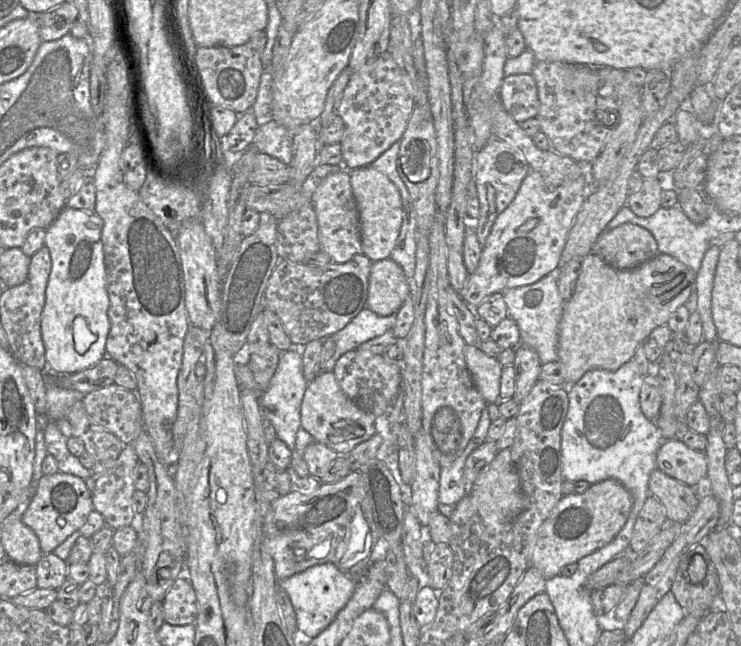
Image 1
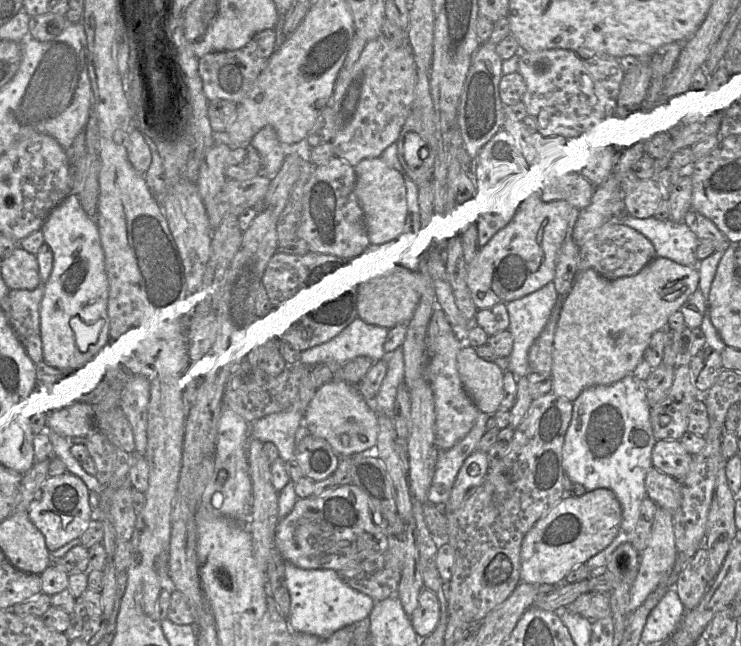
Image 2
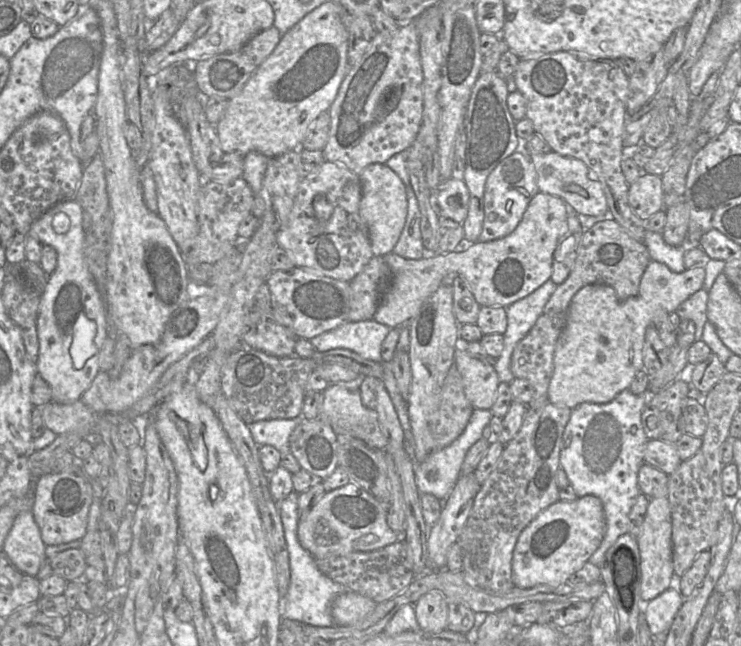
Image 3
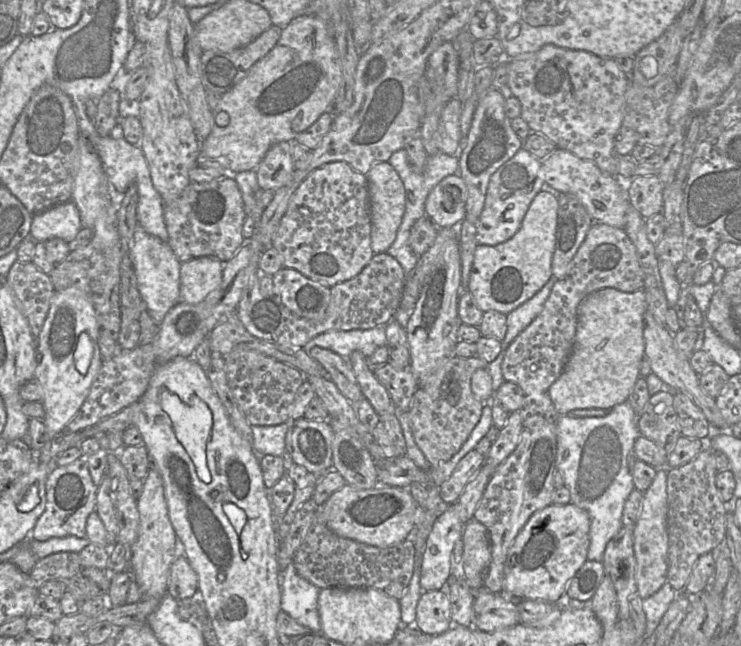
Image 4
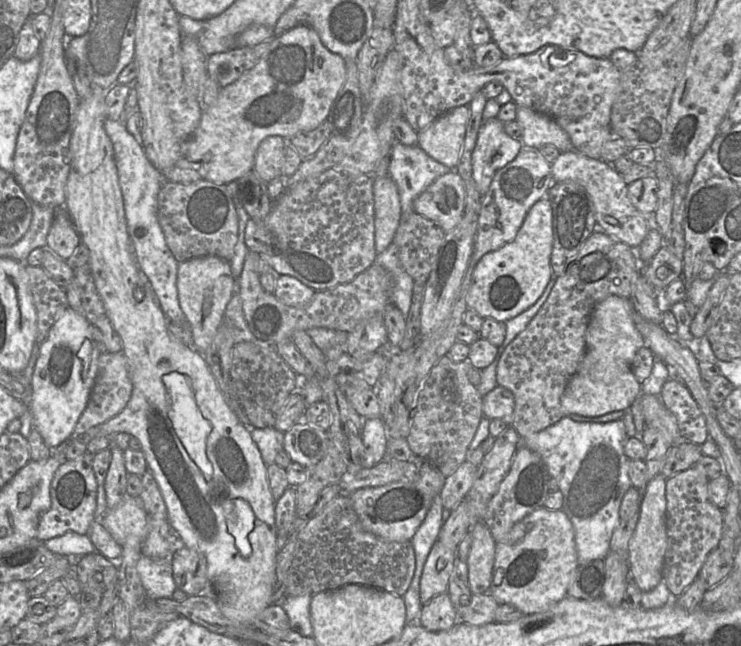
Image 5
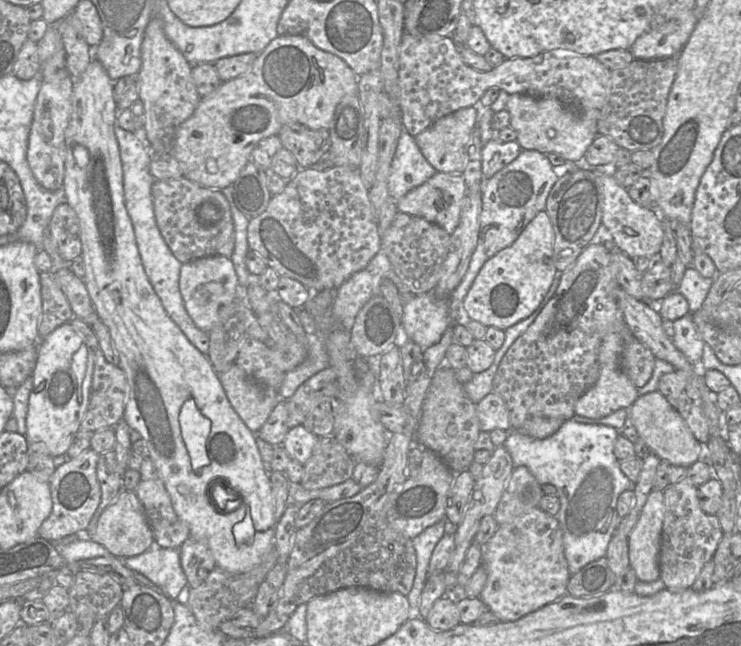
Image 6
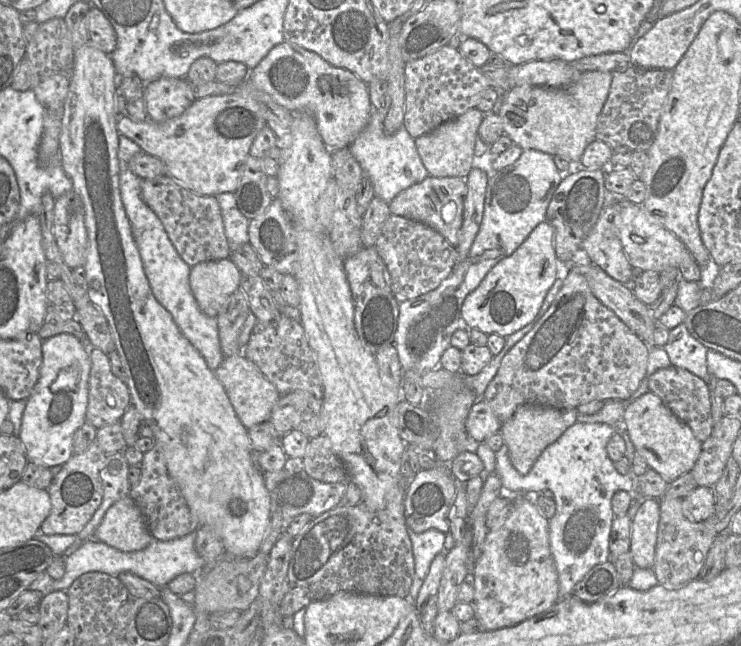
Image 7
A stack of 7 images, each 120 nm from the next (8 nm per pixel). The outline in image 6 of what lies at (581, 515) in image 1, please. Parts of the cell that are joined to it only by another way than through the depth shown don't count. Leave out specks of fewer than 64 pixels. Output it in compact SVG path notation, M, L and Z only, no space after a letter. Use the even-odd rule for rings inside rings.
M539 507L510 523L499 525L492 538L483 545L482 565L487 571L487 580L480 598L501 622L518 620L568 594L571 575L560 524L556 516ZM495 582L499 583L498 589L494 589Z

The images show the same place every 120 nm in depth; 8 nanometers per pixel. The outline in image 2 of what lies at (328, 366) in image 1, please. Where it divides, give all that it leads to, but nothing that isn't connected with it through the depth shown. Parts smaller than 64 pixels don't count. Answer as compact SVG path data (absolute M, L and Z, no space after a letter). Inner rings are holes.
M357 316L331 339L302 351L299 360L306 365L346 363L358 356L378 361L386 353L384 344L391 328L368 323Z

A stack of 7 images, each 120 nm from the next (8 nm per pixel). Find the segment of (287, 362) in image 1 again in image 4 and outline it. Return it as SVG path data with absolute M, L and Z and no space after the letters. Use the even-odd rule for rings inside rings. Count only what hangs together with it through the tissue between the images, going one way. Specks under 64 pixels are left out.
M290 422L279 425L254 426L253 450L258 456L273 455L281 456L286 452L285 437L289 430Z

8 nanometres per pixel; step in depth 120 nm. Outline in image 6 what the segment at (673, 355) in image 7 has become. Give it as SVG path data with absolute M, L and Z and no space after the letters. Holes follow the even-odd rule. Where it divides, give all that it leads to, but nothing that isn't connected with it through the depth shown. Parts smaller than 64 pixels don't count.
M688 314L673 321L673 325L672 342L692 364L698 367L705 341L697 331L692 315Z

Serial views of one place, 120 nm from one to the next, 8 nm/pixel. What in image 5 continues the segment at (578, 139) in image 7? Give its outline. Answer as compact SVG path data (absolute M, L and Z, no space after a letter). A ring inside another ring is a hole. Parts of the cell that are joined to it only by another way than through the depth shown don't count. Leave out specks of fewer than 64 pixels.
M518 106L516 120L522 126L522 143L524 147L539 149L543 145L550 144L560 152L574 150L569 135L551 117Z

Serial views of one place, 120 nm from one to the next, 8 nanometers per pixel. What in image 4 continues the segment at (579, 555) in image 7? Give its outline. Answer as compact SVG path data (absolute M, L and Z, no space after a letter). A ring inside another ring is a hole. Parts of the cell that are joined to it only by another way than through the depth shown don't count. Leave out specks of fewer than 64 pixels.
M626 400L614 406L607 415L602 417L577 417L565 414L559 415L556 420L556 467L564 478L564 485L570 491L570 502L584 509L590 518L588 561L602 561L608 542L623 527L622 512L624 504L635 488L633 468L638 458L634 445L636 439L641 435L638 427L638 418L639 415L634 412L630 402Z

